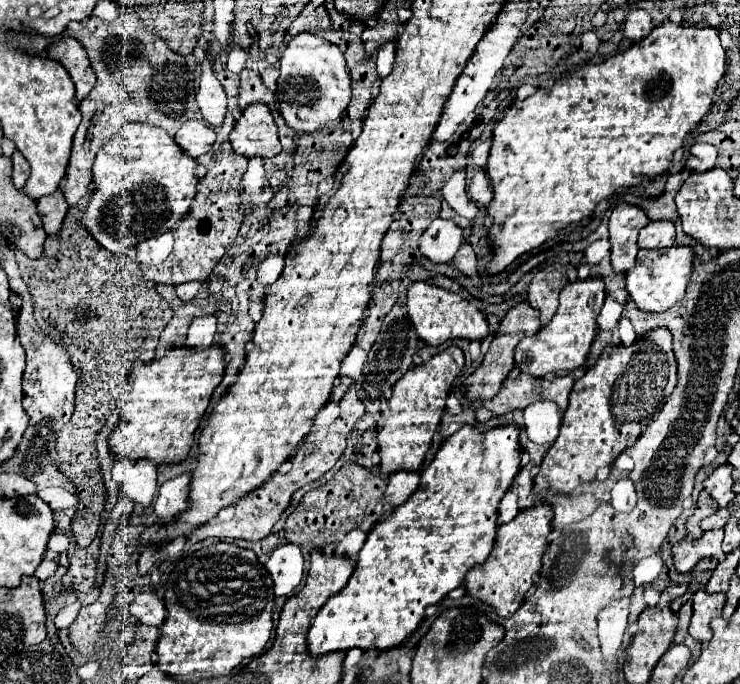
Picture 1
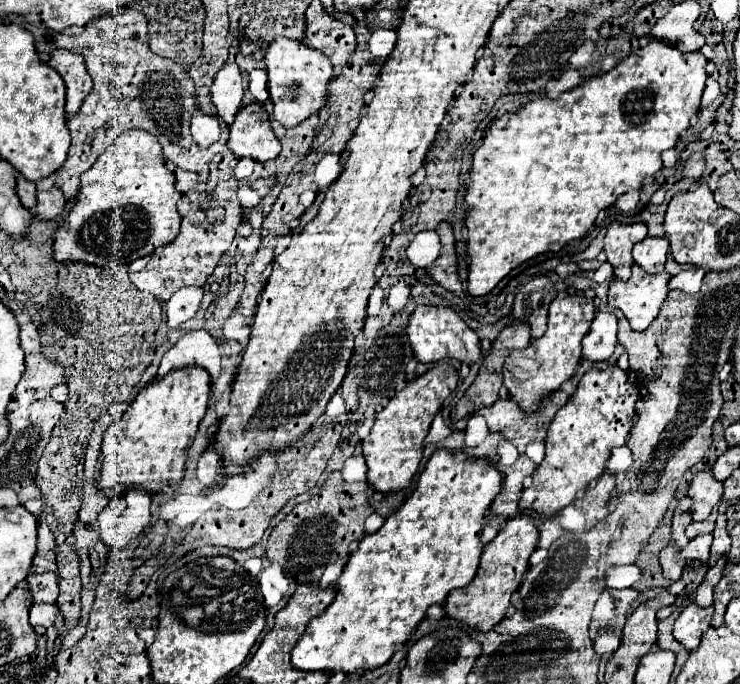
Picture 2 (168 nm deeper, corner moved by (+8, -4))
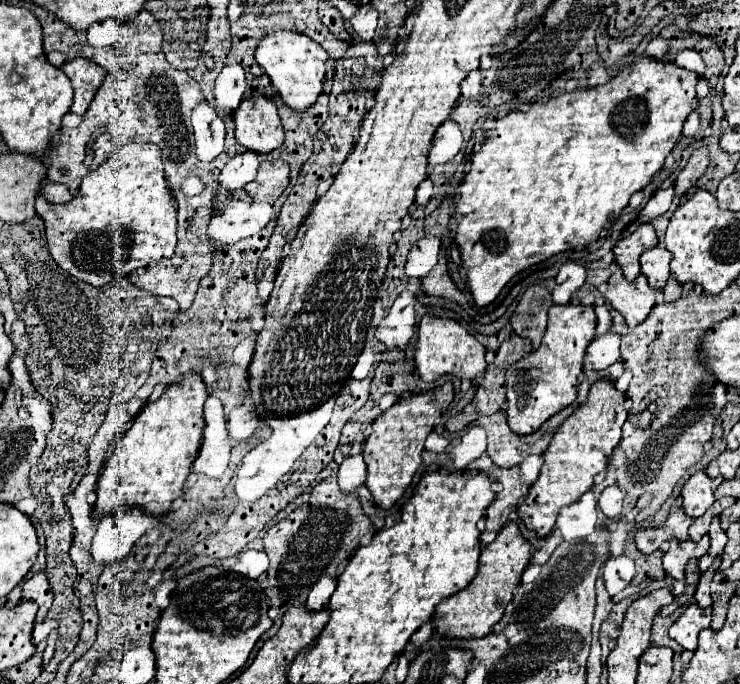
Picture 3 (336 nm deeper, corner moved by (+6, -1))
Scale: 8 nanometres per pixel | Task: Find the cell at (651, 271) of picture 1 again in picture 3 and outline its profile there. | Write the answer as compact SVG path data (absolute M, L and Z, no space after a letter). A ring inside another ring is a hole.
M616 270L608 280L604 298L614 310L618 310L624 316L626 324L634 328L642 324L650 314L656 292L648 286L648 280L644 274L640 274L634 282L628 282L624 280L622 270Z

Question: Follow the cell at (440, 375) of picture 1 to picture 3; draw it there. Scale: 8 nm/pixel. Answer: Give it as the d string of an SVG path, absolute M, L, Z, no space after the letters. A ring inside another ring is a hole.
M446 382L444 386L432 392L410 396L408 400L398 400L396 406L386 410L372 424L372 432L364 444L364 462L368 466L366 488L370 490L376 506L380 506L382 510L392 508L396 500L404 494L404 490L410 486L418 466L422 464L420 454L424 450L424 440L434 430L438 416L446 412L452 400L454 400L454 388L450 382Z

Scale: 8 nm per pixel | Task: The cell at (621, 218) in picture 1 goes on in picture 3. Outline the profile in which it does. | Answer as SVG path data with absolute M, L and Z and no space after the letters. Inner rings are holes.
M640 224L634 234L622 238L614 246L616 264L622 268L626 280L636 280L636 276L640 274L640 262L638 260L640 260L642 252L646 252L654 246L658 246L658 238L656 238L652 224Z

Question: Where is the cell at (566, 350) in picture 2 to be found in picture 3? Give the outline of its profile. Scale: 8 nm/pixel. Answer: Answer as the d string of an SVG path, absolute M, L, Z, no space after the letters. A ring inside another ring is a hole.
M558 306L548 310L548 328L538 350L522 358L506 370L506 392L508 392L508 426L518 436L536 432L550 416L570 406L578 396L578 376L582 374L584 352L596 334L594 306Z

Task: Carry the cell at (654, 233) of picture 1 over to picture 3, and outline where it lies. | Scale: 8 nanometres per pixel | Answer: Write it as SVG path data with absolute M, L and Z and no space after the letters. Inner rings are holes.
M656 246L642 254L640 264L642 274L648 278L650 288L662 290L666 286L666 280L670 278L670 252L662 246Z

